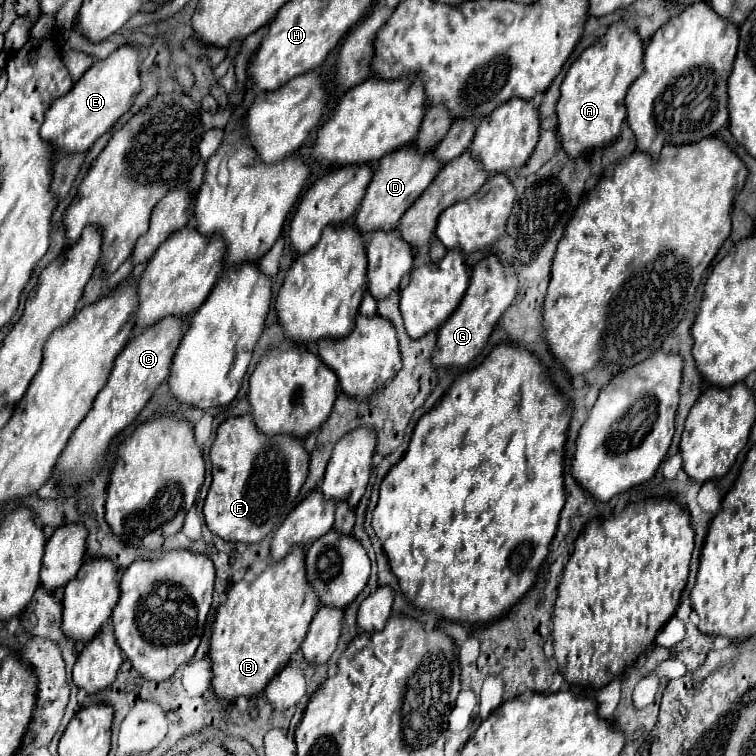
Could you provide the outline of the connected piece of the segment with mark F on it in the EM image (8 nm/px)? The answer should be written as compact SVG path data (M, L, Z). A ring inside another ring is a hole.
M251 414L227 418L217 430L209 456L213 464L213 482L203 506L205 522L217 536L231 542L261 542L271 532L277 518L291 508L309 470L309 454L303 448L303 440L295 436L261 434L257 432Z

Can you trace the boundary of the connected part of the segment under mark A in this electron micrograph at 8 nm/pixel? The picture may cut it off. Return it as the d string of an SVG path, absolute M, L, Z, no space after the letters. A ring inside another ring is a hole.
M623 20L609 26L607 34L601 36L593 46L585 48L571 64L561 84L561 98L557 102L557 136L563 150L571 158L577 158L591 148L605 148L619 136L621 124L625 120L623 98L641 70L641 38Z

